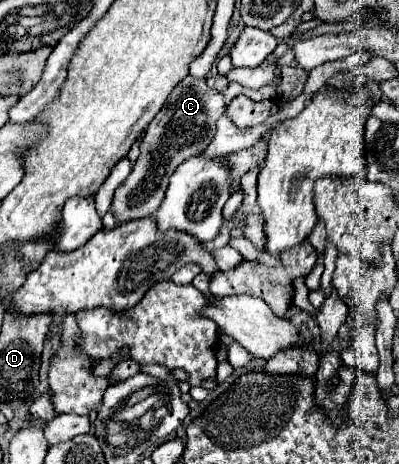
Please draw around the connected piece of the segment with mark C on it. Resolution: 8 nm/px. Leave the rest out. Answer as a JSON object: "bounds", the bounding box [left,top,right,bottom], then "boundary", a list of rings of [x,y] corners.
{"bounds":[113,75,235,223],"boundary":[[[187,75],[169,95],[163,109],[155,115],[155,119],[147,127],[147,135],[141,141],[141,155],[135,161],[133,173],[127,177],[127,181],[115,191],[113,197],[113,213],[117,217],[117,223],[129,221],[129,219],[141,219],[151,217],[157,207],[163,201],[163,195],[169,185],[171,173],[183,163],[185,159],[199,155],[215,137],[215,123],[225,113],[227,103],[235,97],[235,89],[229,97],[229,93],[219,93],[207,87],[205,79],[197,79]]]}

